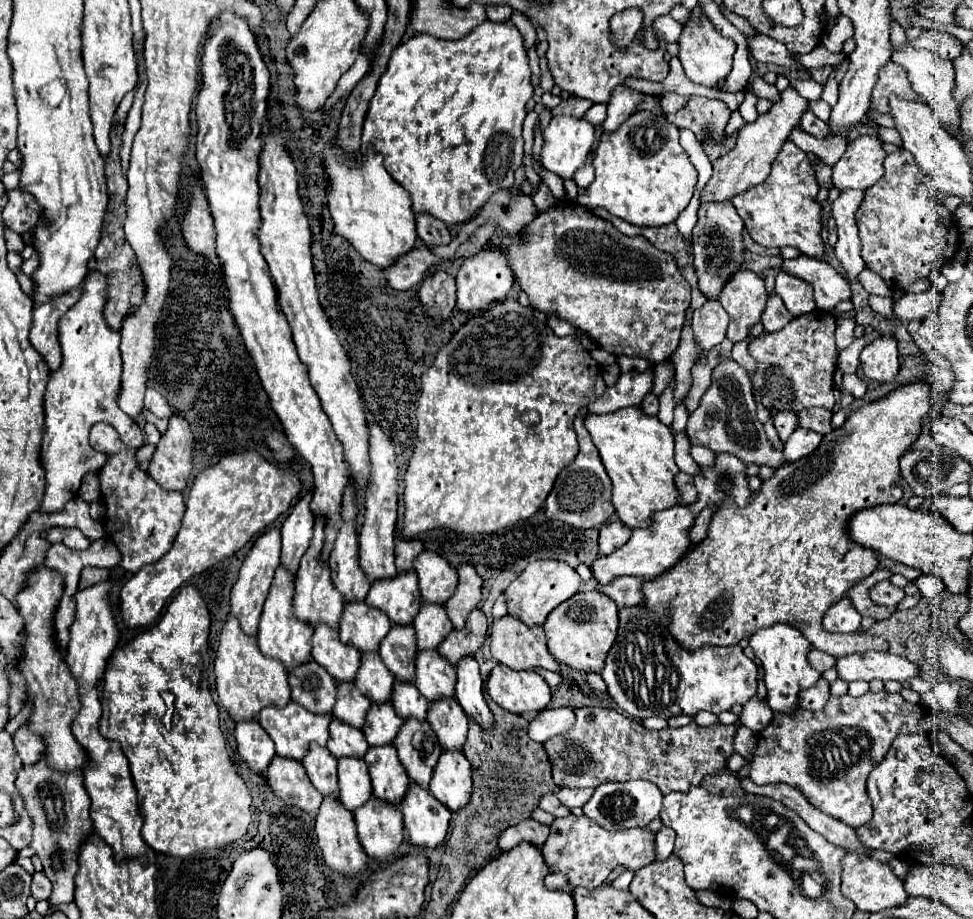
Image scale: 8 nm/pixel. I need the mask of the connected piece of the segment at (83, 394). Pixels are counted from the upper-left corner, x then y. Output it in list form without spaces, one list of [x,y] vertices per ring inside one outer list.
[[[87,274],[85,282],[87,290],[83,292],[83,298],[79,298],[79,302],[59,320],[63,362],[59,370],[49,374],[45,390],[45,424],[39,452],[45,470],[45,496],[39,506],[39,512],[43,514],[63,510],[69,500],[77,498],[83,476],[99,470],[107,462],[105,454],[99,454],[89,446],[89,430],[93,424],[107,422],[121,434],[121,440],[129,448],[137,450],[143,446],[141,428],[127,418],[117,404],[121,392],[121,334],[113,332],[107,322],[103,322],[103,290],[107,288],[107,282],[103,282],[99,274]]]

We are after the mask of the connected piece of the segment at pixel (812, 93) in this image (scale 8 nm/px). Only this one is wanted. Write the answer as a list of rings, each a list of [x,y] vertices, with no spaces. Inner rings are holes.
[[[787,76],[787,78],[789,78],[789,86],[795,88],[797,94],[801,94],[805,100],[809,100],[809,102],[819,100],[819,96],[823,92],[821,84],[817,84],[815,80],[801,80],[801,78],[791,78],[791,76]]]

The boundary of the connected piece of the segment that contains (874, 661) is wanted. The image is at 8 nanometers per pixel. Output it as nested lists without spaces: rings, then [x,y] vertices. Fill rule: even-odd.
[[[867,652],[867,654],[851,654],[837,660],[839,678],[845,682],[853,680],[911,680],[919,676],[919,666],[909,662],[903,656],[895,656],[889,652]]]

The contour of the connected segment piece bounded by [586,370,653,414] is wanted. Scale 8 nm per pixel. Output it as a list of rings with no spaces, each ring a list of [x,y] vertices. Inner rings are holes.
[[[653,372],[622,373],[615,386],[611,386],[601,398],[589,404],[586,409],[593,414],[606,414],[627,408],[639,406],[645,394],[649,394],[653,384]]]

